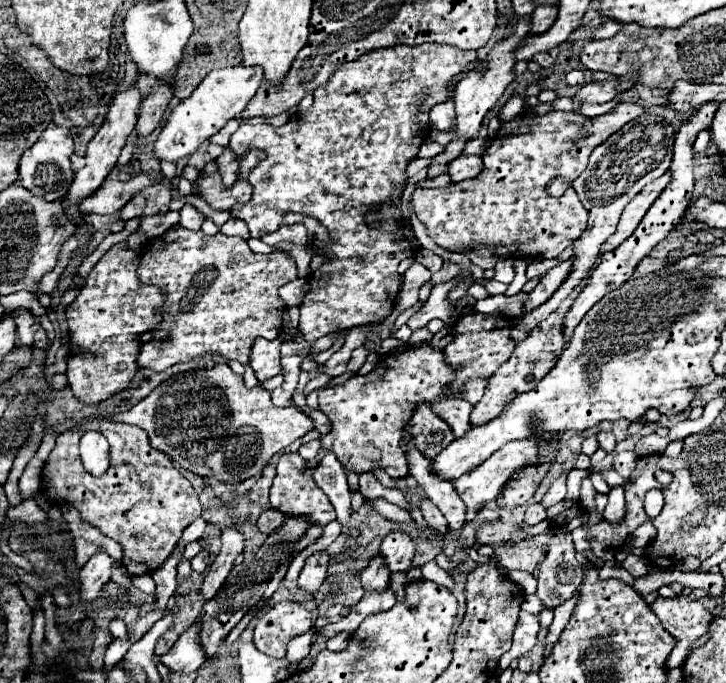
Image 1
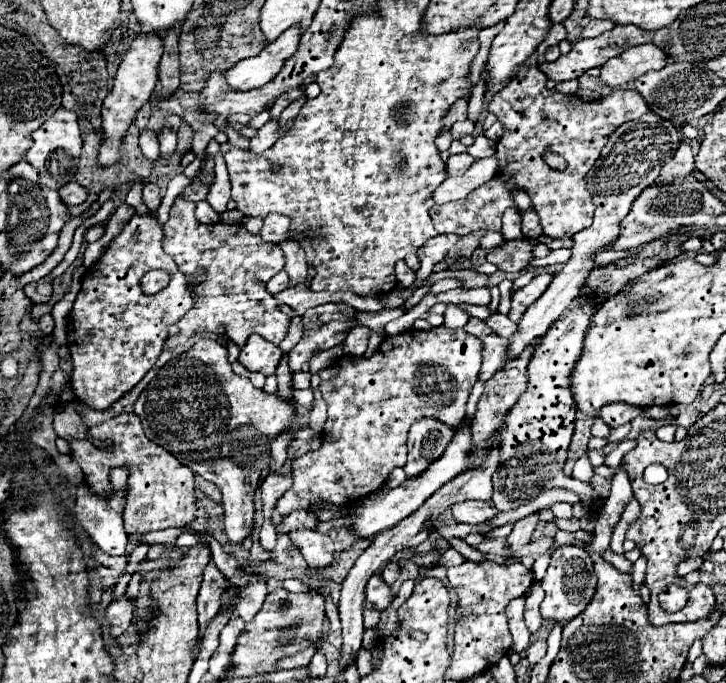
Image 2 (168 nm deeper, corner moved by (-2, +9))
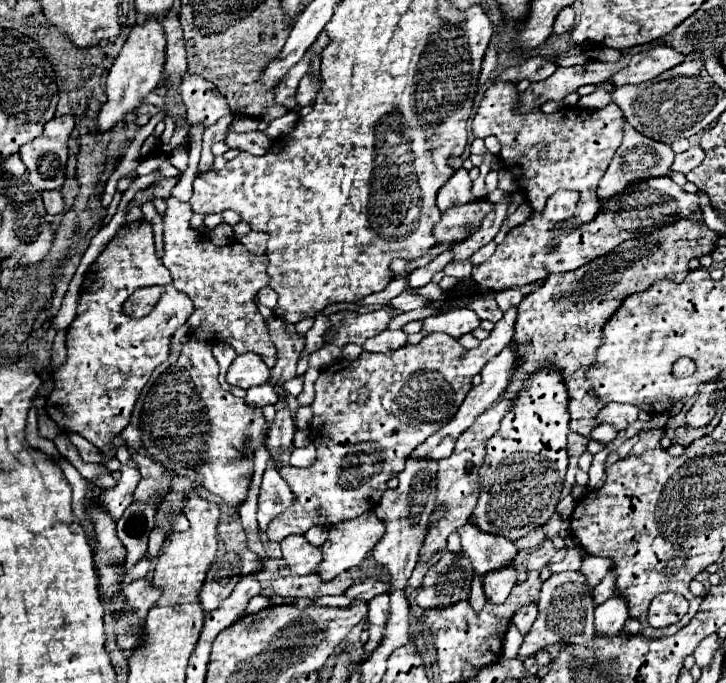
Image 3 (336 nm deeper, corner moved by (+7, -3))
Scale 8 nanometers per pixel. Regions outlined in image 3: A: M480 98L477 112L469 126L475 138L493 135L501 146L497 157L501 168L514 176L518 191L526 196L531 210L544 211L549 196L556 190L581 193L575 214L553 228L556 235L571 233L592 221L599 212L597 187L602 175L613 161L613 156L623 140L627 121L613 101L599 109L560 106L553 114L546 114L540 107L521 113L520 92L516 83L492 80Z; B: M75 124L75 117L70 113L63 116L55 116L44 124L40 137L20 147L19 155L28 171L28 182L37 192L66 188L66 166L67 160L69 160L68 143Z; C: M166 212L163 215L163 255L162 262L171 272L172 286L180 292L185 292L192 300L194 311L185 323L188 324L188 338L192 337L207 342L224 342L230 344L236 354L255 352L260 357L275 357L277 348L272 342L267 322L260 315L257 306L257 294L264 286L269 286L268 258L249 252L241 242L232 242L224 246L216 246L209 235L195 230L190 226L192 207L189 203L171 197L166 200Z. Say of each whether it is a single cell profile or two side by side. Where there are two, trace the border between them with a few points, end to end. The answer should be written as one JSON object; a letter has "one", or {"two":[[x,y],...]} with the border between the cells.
{"A":"one","B":"one","C":"one"}

